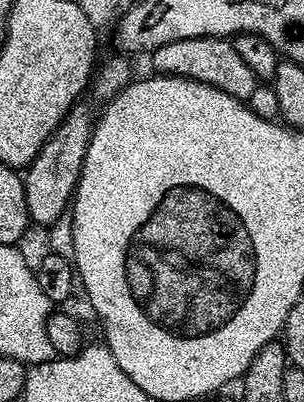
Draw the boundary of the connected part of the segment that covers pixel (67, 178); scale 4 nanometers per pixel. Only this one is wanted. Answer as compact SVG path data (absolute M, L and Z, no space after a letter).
M78 102L74 104L73 109L65 115L65 120L59 122L59 126L47 138L47 142L43 142L39 154L35 154L33 161L24 169L23 179L25 181L27 210L29 211L29 219L34 225L50 226L64 217L70 207L73 193L77 189L77 179L81 177L81 167L87 154L89 137L92 135L93 116L92 114L90 116L89 110L91 108L88 103Z

